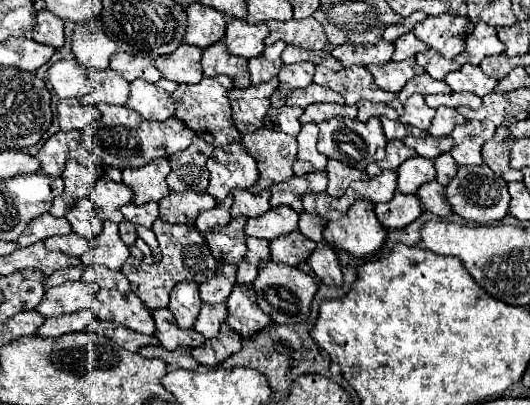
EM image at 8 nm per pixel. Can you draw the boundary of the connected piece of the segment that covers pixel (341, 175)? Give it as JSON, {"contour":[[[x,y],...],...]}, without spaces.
{"contour":[[[328,159],[326,173],[328,173],[328,189],[326,189],[326,193],[330,193],[332,197],[340,197],[348,189],[350,181],[354,181],[354,179],[362,179],[362,181],[370,179],[368,173],[358,171],[354,167],[350,167],[350,165],[344,165],[342,161],[336,161],[336,159]]]}

